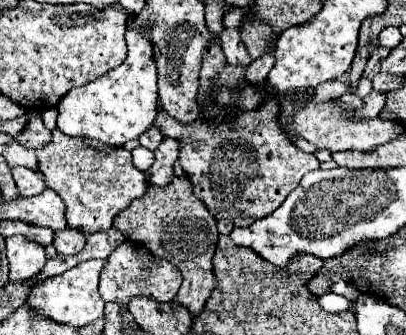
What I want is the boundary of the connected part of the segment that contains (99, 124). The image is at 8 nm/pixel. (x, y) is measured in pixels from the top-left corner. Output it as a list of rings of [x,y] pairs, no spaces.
[[[127,26],[125,40],[128,52],[126,60],[124,60],[120,66],[116,66],[114,70],[108,70],[102,78],[98,78],[98,80],[94,80],[94,82],[82,86],[82,88],[70,90],[70,92],[60,100],[60,104],[58,104],[58,128],[60,128],[64,134],[70,134],[70,136],[88,136],[88,138],[96,138],[96,140],[106,142],[106,144],[112,144],[112,146],[124,146],[124,144],[130,142],[130,140],[138,140],[138,136],[140,136],[142,132],[146,132],[146,130],[154,124],[154,118],[156,118],[156,114],[158,114],[158,68],[154,66],[154,44],[150,42],[150,28],[142,26],[142,28],[138,30],[138,28]]]

